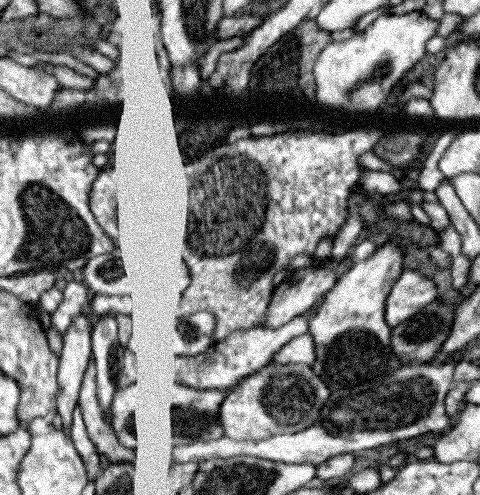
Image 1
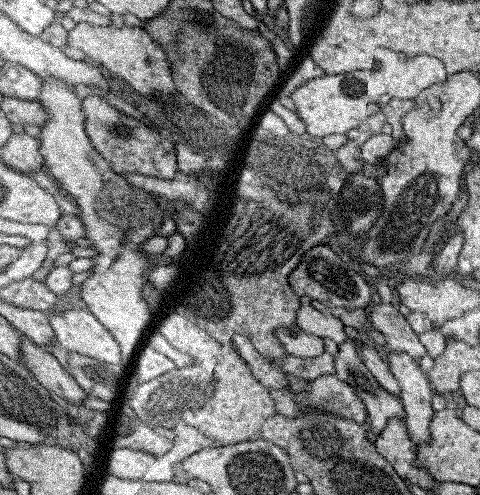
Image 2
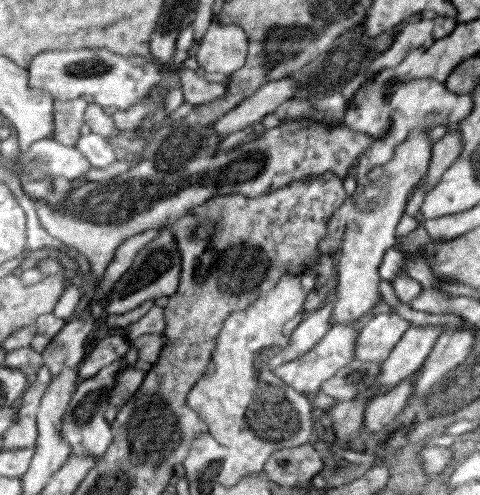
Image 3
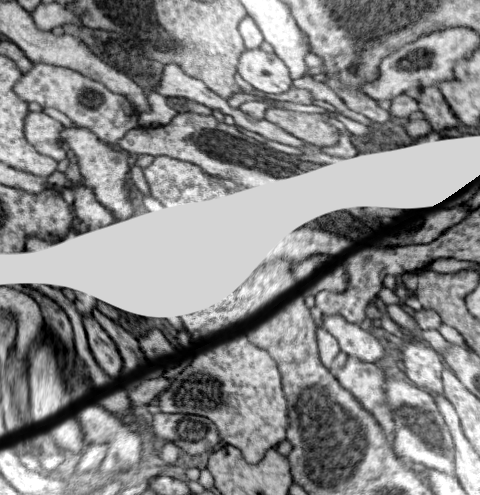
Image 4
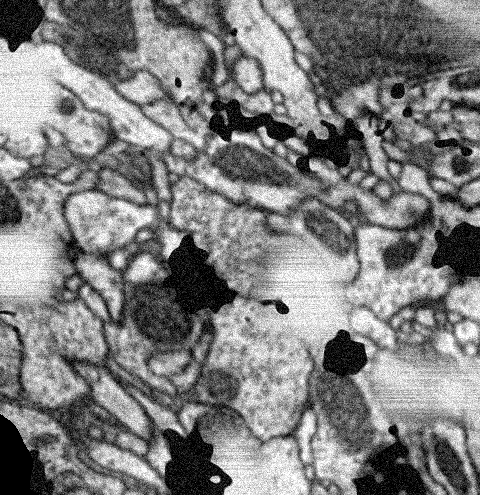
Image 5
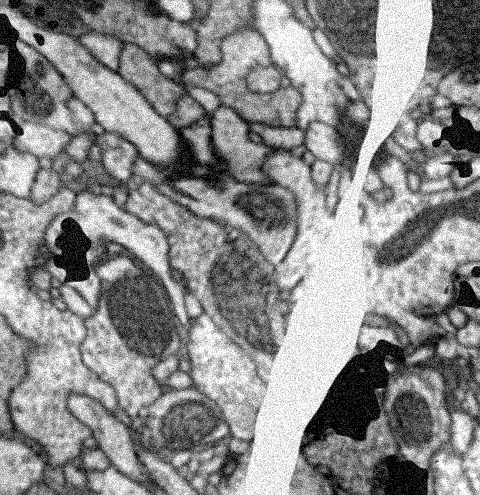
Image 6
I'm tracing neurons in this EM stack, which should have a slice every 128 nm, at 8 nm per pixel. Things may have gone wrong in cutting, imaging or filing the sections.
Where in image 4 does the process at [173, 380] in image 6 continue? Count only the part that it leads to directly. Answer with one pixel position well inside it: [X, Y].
[150, 390]

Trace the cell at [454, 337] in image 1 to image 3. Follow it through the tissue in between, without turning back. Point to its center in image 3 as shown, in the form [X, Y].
[378, 413]

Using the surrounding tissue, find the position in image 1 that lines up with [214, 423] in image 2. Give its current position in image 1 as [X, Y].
[267, 432]

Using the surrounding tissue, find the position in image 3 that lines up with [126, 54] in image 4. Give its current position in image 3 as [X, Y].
[360, 38]

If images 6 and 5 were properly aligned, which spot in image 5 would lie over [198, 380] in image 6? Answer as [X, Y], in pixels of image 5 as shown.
[228, 370]

